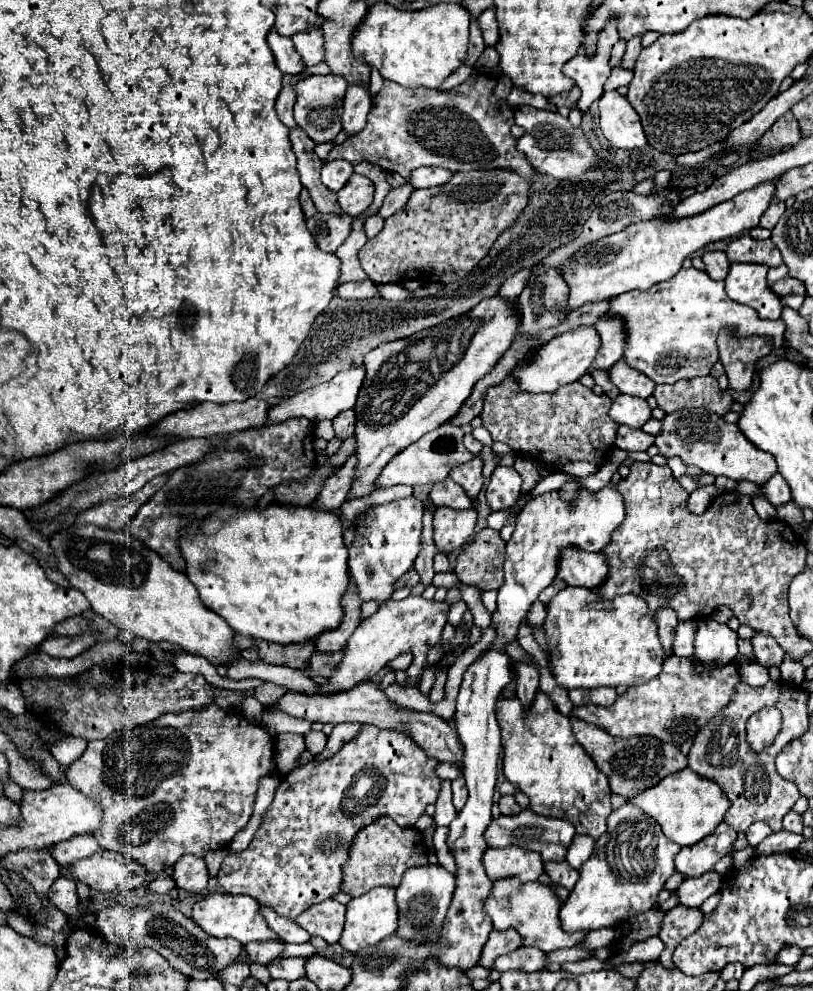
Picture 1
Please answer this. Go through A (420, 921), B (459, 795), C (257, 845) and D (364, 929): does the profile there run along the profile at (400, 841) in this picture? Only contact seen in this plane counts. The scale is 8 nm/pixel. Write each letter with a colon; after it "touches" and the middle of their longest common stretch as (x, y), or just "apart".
A: touches (407, 870)
B: apart
C: touches (359, 831)
D: touches (374, 887)

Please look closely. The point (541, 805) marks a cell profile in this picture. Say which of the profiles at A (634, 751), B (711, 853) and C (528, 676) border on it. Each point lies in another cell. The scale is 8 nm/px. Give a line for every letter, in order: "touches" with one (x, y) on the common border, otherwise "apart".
A: touches (590, 756)
B: apart
C: touches (523, 704)

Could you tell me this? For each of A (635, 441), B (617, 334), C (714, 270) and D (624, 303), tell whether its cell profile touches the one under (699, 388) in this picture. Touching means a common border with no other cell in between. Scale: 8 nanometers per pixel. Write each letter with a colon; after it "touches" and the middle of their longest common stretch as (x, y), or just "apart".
A: apart
B: apart
C: apart
D: touches (682, 379)

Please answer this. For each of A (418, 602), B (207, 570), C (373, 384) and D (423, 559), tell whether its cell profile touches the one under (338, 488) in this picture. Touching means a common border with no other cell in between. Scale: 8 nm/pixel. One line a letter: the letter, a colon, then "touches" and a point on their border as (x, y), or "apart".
A: apart
B: touches (323, 510)
C: touches (353, 475)
D: apart

